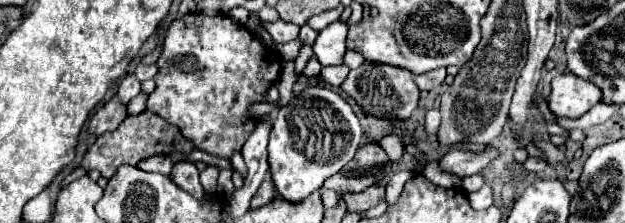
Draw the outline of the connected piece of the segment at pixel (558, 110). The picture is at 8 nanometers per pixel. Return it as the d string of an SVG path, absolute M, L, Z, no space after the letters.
M571 72L553 78L551 94L547 98L549 110L555 116L563 118L579 118L599 102L601 102L601 90L593 82L577 78Z

